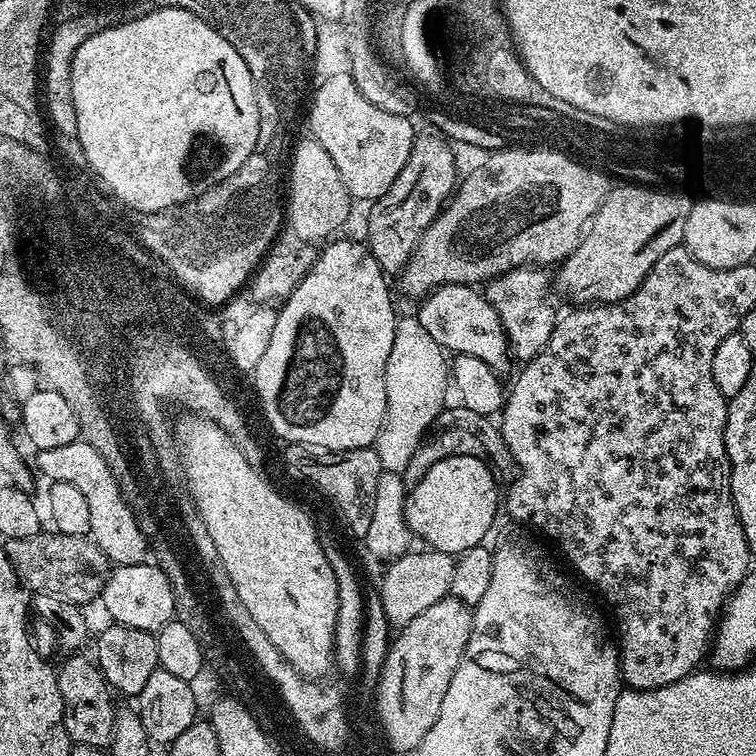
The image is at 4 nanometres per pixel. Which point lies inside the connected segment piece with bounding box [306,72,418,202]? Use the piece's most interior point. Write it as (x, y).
(369, 144)

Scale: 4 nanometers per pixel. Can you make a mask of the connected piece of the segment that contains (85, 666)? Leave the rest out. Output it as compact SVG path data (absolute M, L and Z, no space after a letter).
M72 654L67 657L64 665L59 665L56 677L58 690L62 694L62 710L66 734L72 739L73 745L81 748L107 749L112 743L114 722L116 721L117 705L112 705L113 689L100 673L100 665L91 655Z

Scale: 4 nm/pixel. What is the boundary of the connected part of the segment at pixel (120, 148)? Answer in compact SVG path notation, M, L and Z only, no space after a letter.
M182 6L157 8L144 17L134 18L124 24L103 27L100 32L86 38L86 42L78 46L72 59L72 93L76 111L77 138L84 151L87 167L92 167L93 174L108 187L109 193L124 196L124 201L128 204L137 204L143 208L173 204L201 190L215 188L244 165L258 142L260 129L258 98L246 62L242 62L238 50L234 50L234 46L230 46L230 42L226 42L226 38L222 38L218 30L214 30L207 21L195 16L193 12L187 12Z

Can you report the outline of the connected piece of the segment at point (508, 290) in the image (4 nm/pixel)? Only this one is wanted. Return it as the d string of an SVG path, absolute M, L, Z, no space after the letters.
M525 266L512 268L506 274L488 281L486 295L490 306L498 314L498 318L504 327L504 333L508 335L508 346L513 357L520 362L527 362L540 353L542 346L550 338L558 319L558 312L552 309L552 300L548 297L550 292L550 276L543 267Z

